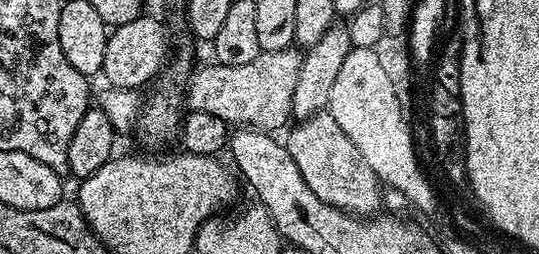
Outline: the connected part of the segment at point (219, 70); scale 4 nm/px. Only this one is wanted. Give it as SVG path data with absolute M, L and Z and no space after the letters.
M293 47L282 51L260 52L250 63L204 65L187 78L187 108L191 111L210 111L210 115L218 115L218 119L227 121L232 127L283 130L292 117L294 87L298 87L301 60L301 50Z

